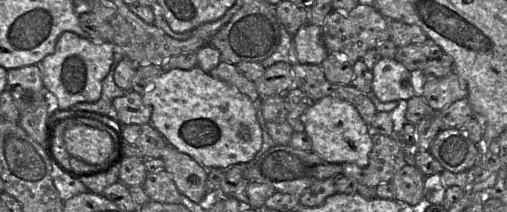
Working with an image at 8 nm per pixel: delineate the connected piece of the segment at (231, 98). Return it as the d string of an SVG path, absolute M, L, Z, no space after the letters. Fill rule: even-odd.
M199 66L189 70L162 71L142 94L145 105L151 109L150 124L166 142L179 152L190 156L204 168L226 169L235 164L248 164L254 160L262 147L262 129L257 120L253 102L237 88L215 78Z

